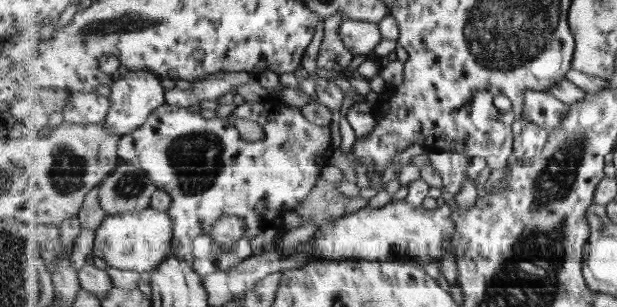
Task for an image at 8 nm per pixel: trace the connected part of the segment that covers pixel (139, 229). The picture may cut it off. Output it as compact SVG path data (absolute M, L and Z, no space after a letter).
M147 208L144 211L107 214L99 230L95 232L93 256L119 270L153 273L170 256L174 234L175 222L168 211L159 212Z

